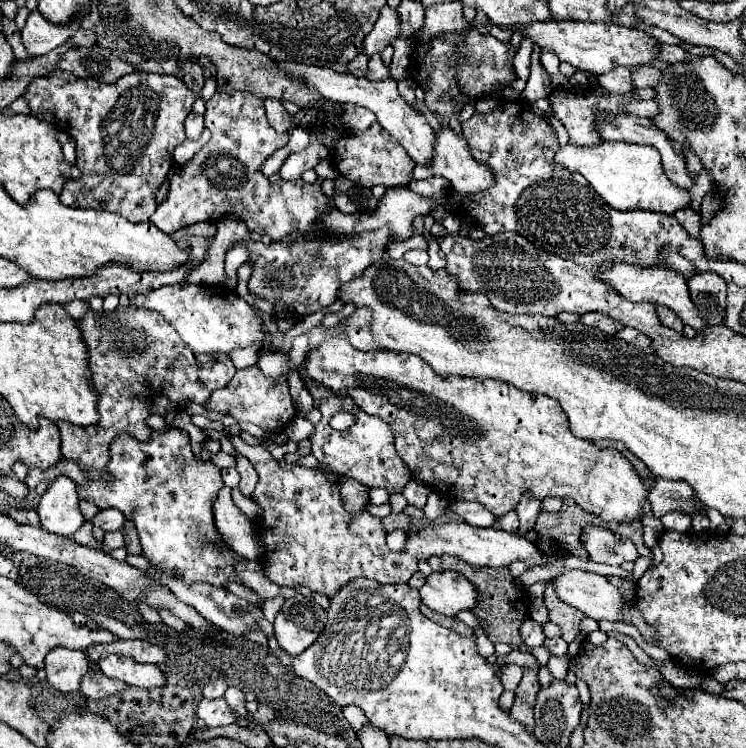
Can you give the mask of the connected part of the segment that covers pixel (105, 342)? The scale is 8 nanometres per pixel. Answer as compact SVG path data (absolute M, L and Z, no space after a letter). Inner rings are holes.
M119 305L115 311L103 311L99 315L89 307L77 327L87 343L89 371L93 375L101 419L89 427L57 421L57 427L61 431L63 457L89 471L107 467L111 459L109 447L115 437L129 435L137 441L149 441L149 415L165 417L177 413L179 407L187 403L205 405L211 391L225 387L235 375L235 365L229 355L195 353L179 339L173 325L167 323L161 313L149 309Z

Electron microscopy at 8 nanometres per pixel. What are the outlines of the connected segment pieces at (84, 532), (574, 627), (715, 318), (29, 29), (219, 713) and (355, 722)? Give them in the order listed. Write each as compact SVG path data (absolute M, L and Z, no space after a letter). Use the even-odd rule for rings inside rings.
M85 523L75 535L73 535L73 539L79 543L79 545L85 545L85 547L89 547L89 549L97 549L97 551L103 551L103 543L101 541L97 541L95 537L93 537L93 533L91 533L91 523Z
M547 585L545 589L545 605L549 609L549 619L561 627L561 637L571 643L575 635L579 633L579 623L585 619L585 615L571 605L565 605L559 597L553 585Z
M697 273L687 281L687 285L697 309L701 309L711 325L719 325L725 315L725 279L717 273Z
M89 7L79 9L67 25L55 25L55 23L49 23L45 17L41 17L37 9L31 11L21 31L25 49L33 55L47 55L49 51L61 47L81 27L81 21L85 15L89 15Z
M203 699L197 707L197 715L201 721L205 721L207 727L221 727L221 725L229 725L229 723L237 723L237 713L233 713L229 709L229 705L225 703L225 699Z
M347 705L347 707L343 707L343 715L349 719L349 723L355 727L355 731L359 731L365 723L367 723L367 717L365 717L365 713L357 707L357 705Z

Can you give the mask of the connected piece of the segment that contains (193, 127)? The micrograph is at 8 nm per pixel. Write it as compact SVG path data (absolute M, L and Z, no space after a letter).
M191 113L187 119L185 119L185 133L187 133L187 139L199 139L201 133L203 133L205 125L203 125L203 115L197 115L197 113Z

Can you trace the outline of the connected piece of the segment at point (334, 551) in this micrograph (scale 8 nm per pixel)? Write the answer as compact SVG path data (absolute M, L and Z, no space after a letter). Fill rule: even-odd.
M235 435L231 439L233 447L245 455L257 475L259 475L259 483L255 487L255 491L251 493L251 499L263 509L263 517L259 519L257 527L255 527L255 537L259 539L261 547L263 547L263 573L269 581L281 585L281 587L309 587L315 593L327 595L329 599L333 599L339 589L343 589L349 581L359 579L359 577L367 577L379 583L407 583L411 579L413 573L417 573L417 563L421 559L429 559L433 555L455 555L471 565L477 567L501 567L501 565L509 565L517 559L525 561L529 567L541 565L545 563L545 555L537 549L535 543L527 541L525 537L519 537L515 533L507 533L507 531L495 531L491 527L473 527L465 521L433 521L425 527L421 527L419 531L409 531L407 533L407 541L405 541L405 549L403 551L391 551L385 543L385 529L383 529L383 521L375 515L369 513L367 505L359 511L359 513L349 513L343 505L341 499L341 491L337 483L331 483L327 479L325 473L321 473L319 469L309 469L309 467L301 467L295 465L293 469L281 469L279 461L275 461L271 457L271 453L263 447L263 445L247 445L239 435Z

